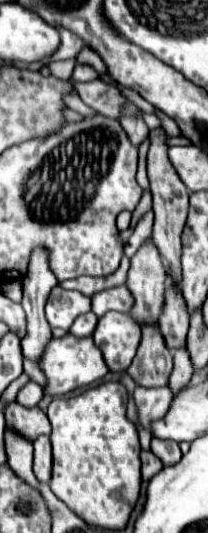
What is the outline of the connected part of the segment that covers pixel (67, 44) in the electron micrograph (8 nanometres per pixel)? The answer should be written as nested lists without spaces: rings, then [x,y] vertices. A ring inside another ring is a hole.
[[[55,25],[55,27],[57,27],[57,31],[59,31],[61,43],[59,43],[57,51],[55,51],[53,55],[49,55],[47,59],[43,59],[41,63],[51,63],[51,61],[57,61],[57,59],[75,59],[75,57],[81,53],[81,49],[91,47],[85,39],[77,37],[75,33],[69,33],[65,27],[61,27],[61,25]]]

